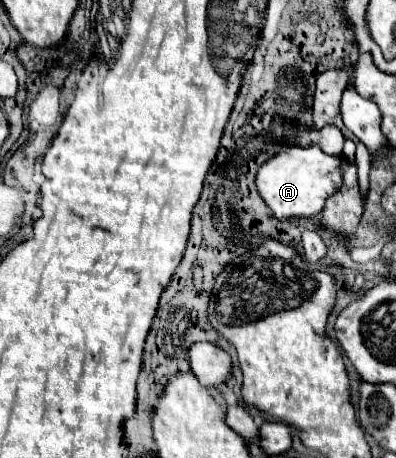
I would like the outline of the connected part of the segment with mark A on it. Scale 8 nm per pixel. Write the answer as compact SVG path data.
M292 146L270 158L256 176L256 186L264 202L272 208L276 218L310 218L324 210L324 202L328 196L336 194L342 184L342 156L328 156L320 146L300 148Z

